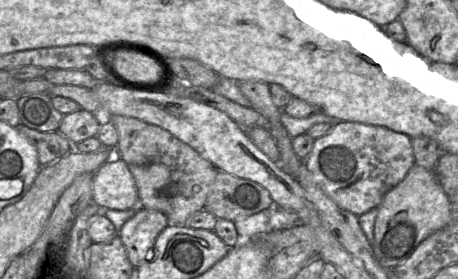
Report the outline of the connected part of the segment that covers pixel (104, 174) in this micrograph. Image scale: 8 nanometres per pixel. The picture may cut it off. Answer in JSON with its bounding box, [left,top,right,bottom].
[92,156,139,210]

